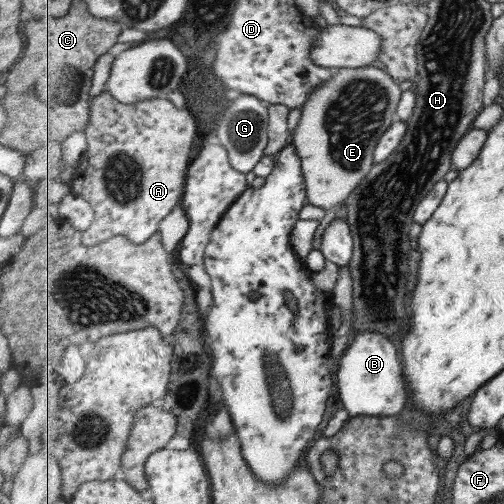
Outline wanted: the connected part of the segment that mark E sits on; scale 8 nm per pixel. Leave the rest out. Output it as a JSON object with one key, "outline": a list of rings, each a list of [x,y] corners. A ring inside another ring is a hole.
{"outline":[[[363,66],[337,68],[332,80],[309,96],[291,139],[301,157],[309,203],[331,211],[356,192],[374,166],[374,152],[381,136],[393,123],[401,121],[397,108],[403,93],[387,71]]]}

